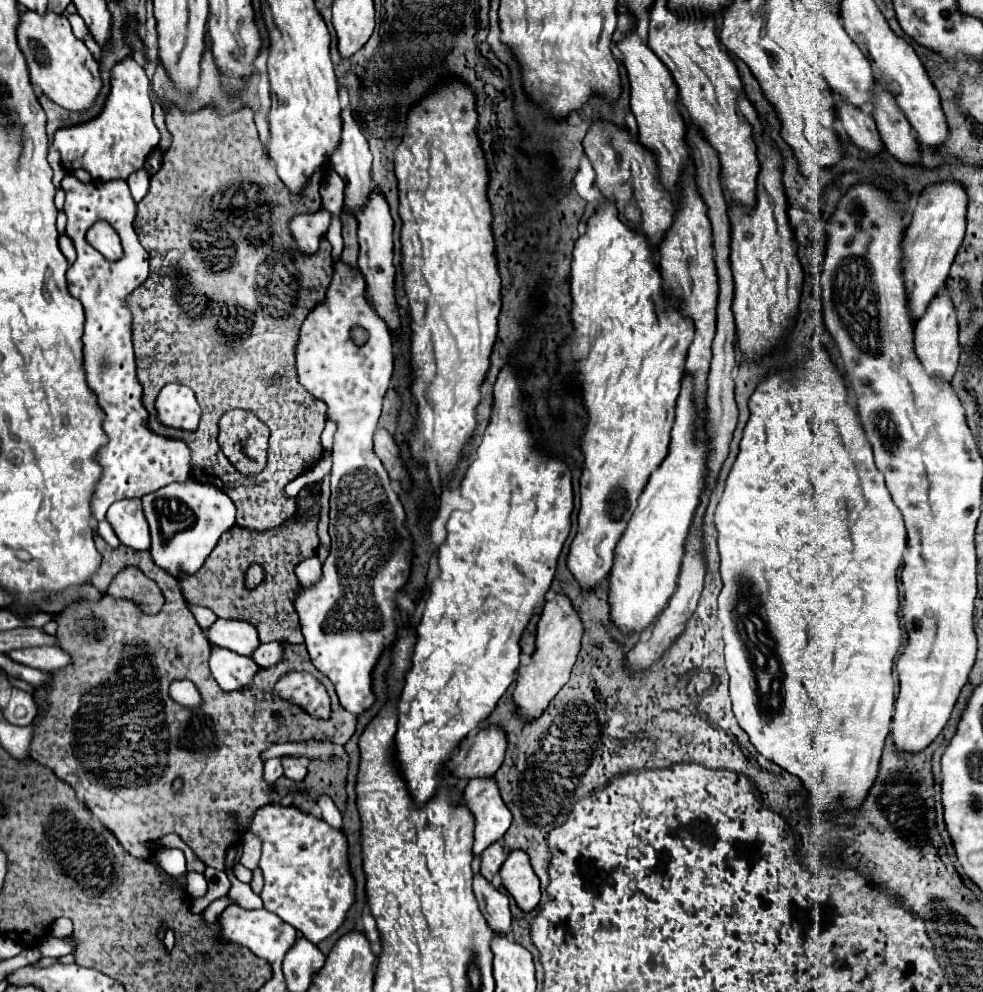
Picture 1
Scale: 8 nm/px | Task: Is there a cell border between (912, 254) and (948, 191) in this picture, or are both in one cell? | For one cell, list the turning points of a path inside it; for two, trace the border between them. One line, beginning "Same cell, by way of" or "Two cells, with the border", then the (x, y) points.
Same cell, by way of (950, 220)

